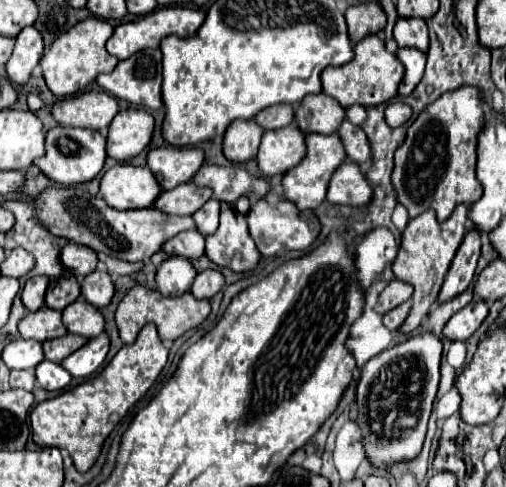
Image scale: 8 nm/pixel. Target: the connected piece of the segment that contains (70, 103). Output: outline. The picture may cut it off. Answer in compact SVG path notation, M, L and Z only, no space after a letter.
M87 91L75 97L65 97L53 107L53 117L59 125L97 131L105 131L117 113L117 99L105 91Z

